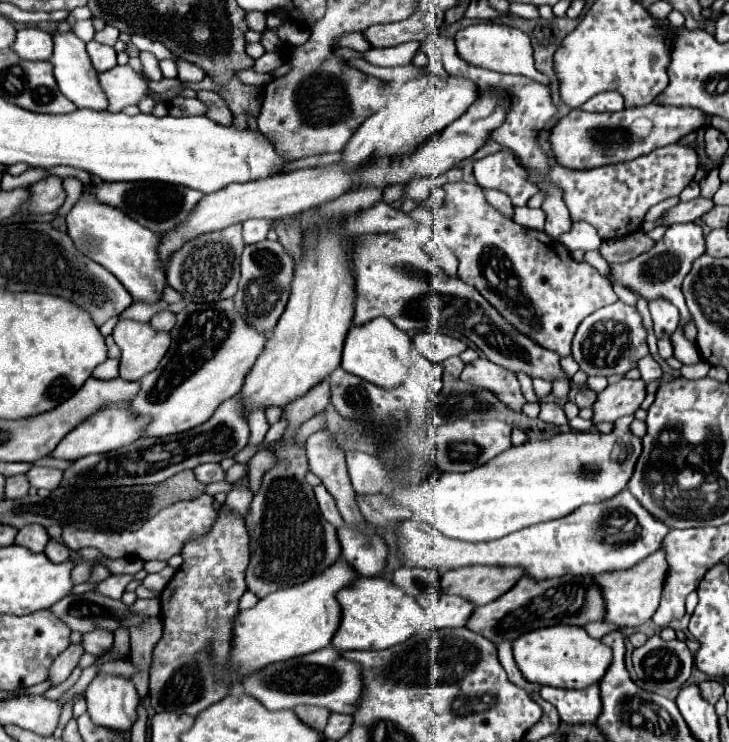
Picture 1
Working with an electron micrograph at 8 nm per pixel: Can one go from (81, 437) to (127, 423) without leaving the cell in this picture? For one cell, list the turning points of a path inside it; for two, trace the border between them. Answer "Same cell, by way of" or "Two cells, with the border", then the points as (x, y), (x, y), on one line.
Same cell, by way of (115, 434)

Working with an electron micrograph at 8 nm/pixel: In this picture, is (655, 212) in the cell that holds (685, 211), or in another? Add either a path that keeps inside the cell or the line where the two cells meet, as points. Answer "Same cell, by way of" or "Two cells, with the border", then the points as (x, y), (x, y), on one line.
Two cells, with the border (652, 225), (664, 212), (677, 206), (681, 201)

